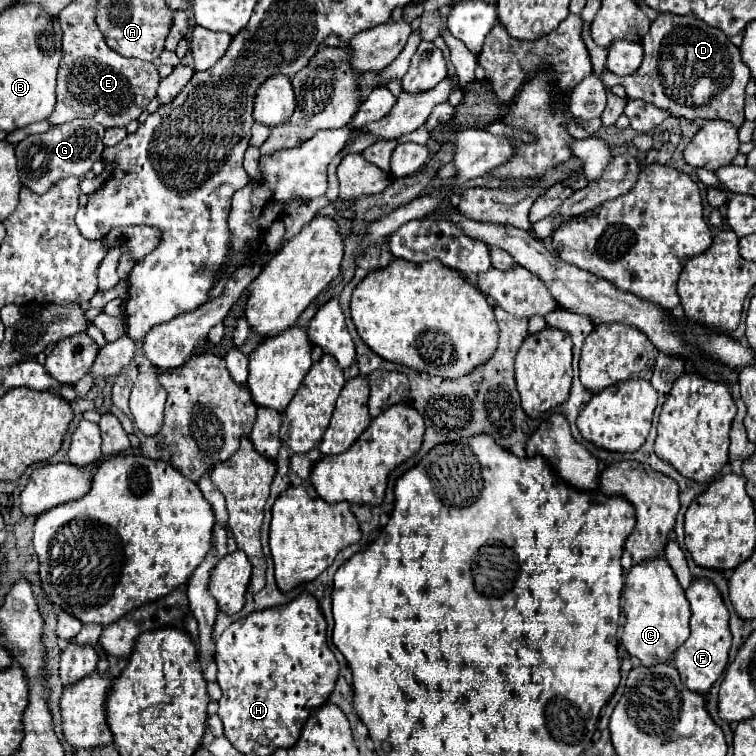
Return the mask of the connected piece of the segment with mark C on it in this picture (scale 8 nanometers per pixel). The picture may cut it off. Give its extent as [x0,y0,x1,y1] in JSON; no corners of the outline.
[622,556,690,664]

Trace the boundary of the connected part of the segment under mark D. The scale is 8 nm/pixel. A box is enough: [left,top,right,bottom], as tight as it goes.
[601,12,752,128]

